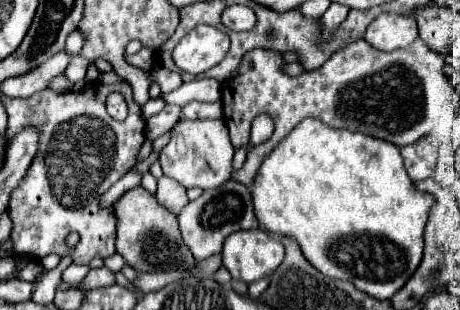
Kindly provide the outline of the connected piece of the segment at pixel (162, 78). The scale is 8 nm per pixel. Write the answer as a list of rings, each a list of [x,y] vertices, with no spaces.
[[[167,67],[153,69],[153,71],[151,71],[151,79],[153,79],[153,81],[157,81],[157,83],[161,85],[161,91],[163,91],[163,93],[169,93],[169,91],[173,91],[173,89],[181,87],[181,83],[183,83],[181,75],[179,75],[177,71],[167,69]]]

